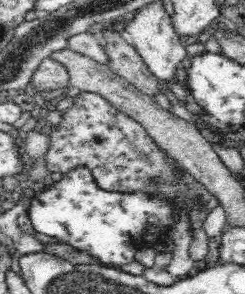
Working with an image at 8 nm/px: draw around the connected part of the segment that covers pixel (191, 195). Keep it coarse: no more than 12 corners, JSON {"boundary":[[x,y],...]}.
{"boundary":[[81,92],[51,130],[46,168],[83,166],[103,191],[182,214],[220,199],[146,127]]}

